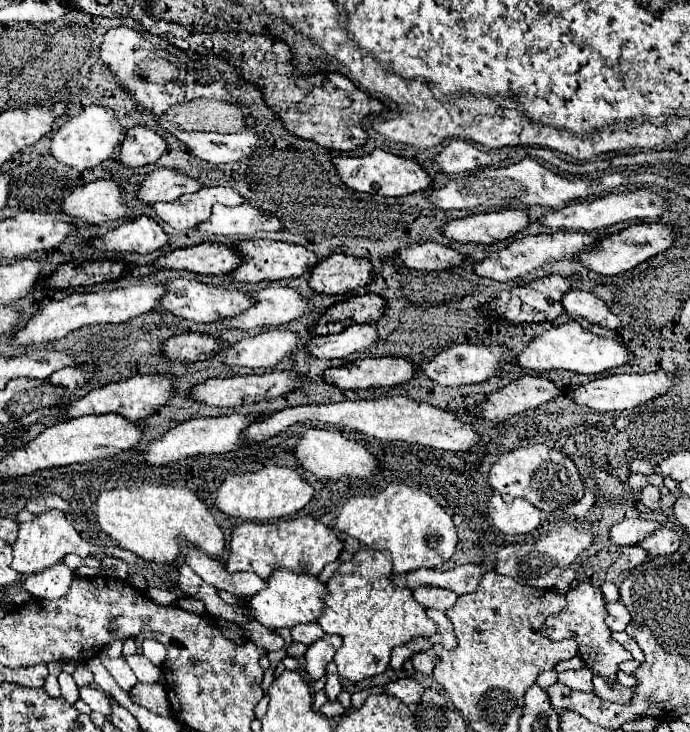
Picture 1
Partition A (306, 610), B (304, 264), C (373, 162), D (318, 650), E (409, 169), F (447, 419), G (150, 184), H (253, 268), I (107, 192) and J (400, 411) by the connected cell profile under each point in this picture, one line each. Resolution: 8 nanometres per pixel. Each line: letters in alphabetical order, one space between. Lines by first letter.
A
B H
C E
D
F J
G
I

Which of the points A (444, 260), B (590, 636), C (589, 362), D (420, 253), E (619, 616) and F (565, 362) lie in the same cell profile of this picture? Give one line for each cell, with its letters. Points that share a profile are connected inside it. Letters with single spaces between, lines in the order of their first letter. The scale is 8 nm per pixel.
A D
B
C F
E

